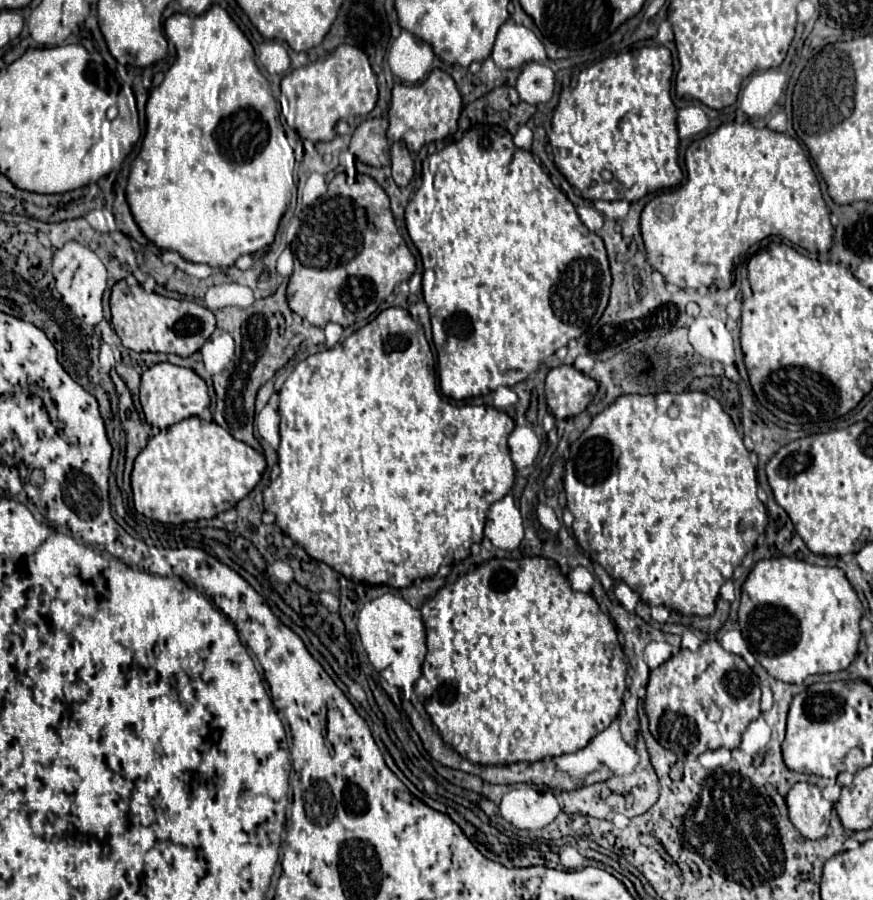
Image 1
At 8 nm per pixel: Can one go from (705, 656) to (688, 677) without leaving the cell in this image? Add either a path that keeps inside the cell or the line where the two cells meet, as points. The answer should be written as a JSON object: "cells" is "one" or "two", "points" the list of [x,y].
{"cells":"one","points":[[691,665]]}

